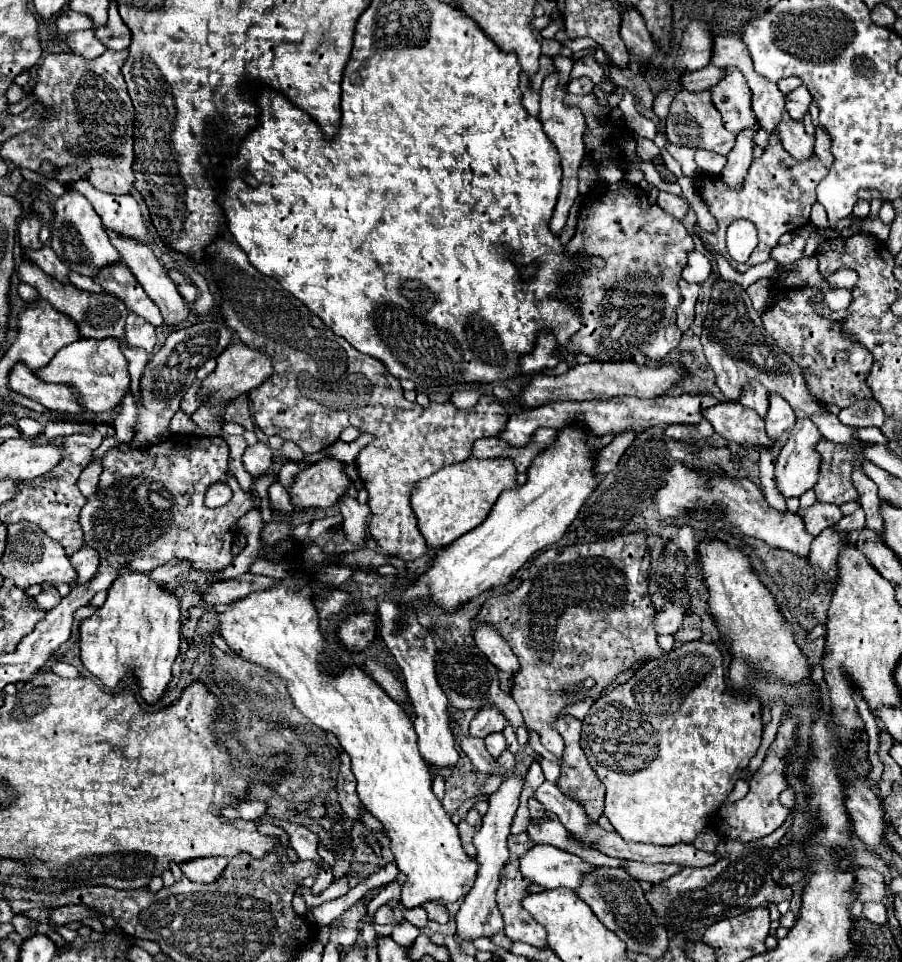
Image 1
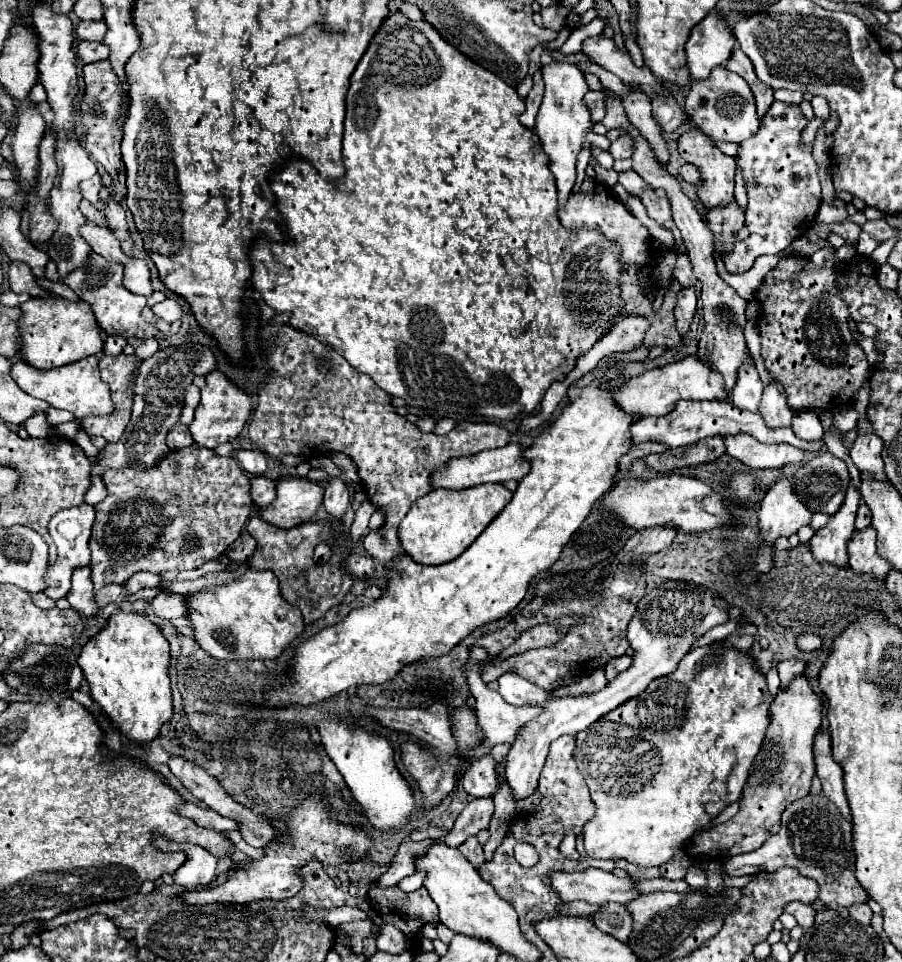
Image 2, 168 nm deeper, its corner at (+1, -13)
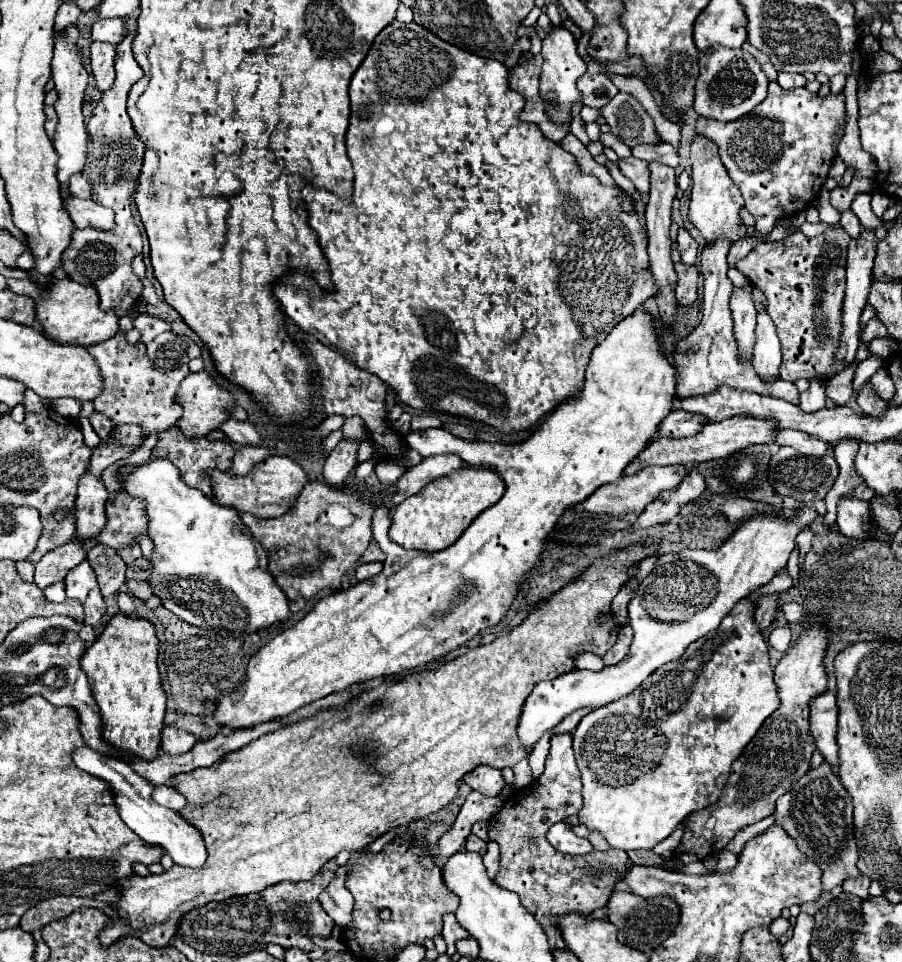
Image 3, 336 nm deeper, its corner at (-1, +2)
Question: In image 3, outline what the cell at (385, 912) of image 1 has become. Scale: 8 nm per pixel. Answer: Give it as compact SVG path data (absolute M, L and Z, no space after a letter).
M338 867L334 881L330 881L330 885L320 895L320 905L340 927L348 925L348 921L352 919L352 903L354 903L352 893L344 887L344 881L346 881L346 869Z

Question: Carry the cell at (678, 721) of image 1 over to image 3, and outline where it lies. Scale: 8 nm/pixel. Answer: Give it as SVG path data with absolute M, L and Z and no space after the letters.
M748 597L738 601L736 607L732 609L732 613L728 613L728 617L720 623L720 627L716 631L700 637L698 641L694 641L684 651L684 655L680 659L658 667L648 677L648 681L644 681L630 695L626 695L614 703L608 703L604 707L598 707L592 713L588 713L586 717L582 717L580 725L574 733L574 745L572 745L574 753L576 753L576 763L578 763L578 769L582 775L582 797L584 797L584 805L578 811L578 821L584 823L590 831L602 833L606 837L606 841L610 843L610 847L622 849L622 851L652 849L654 845L664 841L668 835L672 835L672 831L678 827L678 823L682 823L692 811L698 811L698 809L704 809L704 807L716 803L718 795L722 793L722 789L728 781L728 773L730 773L732 763L742 753L744 745L748 745L748 741L756 735L756 731L766 721L766 717L770 717L770 713L780 707L780 697L778 697L776 685L774 685L774 673L768 663L768 643L754 623L754 609L756 607Z

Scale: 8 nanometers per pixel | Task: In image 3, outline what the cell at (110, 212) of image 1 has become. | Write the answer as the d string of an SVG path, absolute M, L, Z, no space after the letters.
M72 175L68 181L68 191L80 199L90 199L90 183L82 175Z

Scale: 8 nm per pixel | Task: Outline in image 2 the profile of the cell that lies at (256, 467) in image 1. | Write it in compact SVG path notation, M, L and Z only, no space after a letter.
M238 450L236 458L248 476L264 476L268 470L268 456L260 450Z

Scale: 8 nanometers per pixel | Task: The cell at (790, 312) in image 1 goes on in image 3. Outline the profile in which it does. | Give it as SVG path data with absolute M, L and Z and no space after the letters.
M828 229L812 239L798 231L776 243L754 245L752 251L736 263L736 269L744 273L752 281L752 285L766 295L766 311L776 325L778 339L782 345L780 377L784 381L796 381L802 377L812 379L816 375L832 379L844 367L840 363L834 363L834 351L836 345L840 343L840 309L844 301L844 277L846 277L844 267L848 243L850 235L844 229Z

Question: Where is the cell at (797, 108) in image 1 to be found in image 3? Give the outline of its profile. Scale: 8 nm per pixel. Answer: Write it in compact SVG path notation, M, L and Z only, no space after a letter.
M778 81L768 85L768 95L760 105L736 121L722 123L704 117L696 121L696 135L718 145L728 177L740 189L746 209L756 217L758 237L746 237L730 247L730 267L746 257L748 249L760 243L778 219L798 213L816 201L832 167L832 159L836 157L834 141L844 135L844 125L844 93L830 93L822 97L818 93L810 93L806 87L786 91L778 85Z

